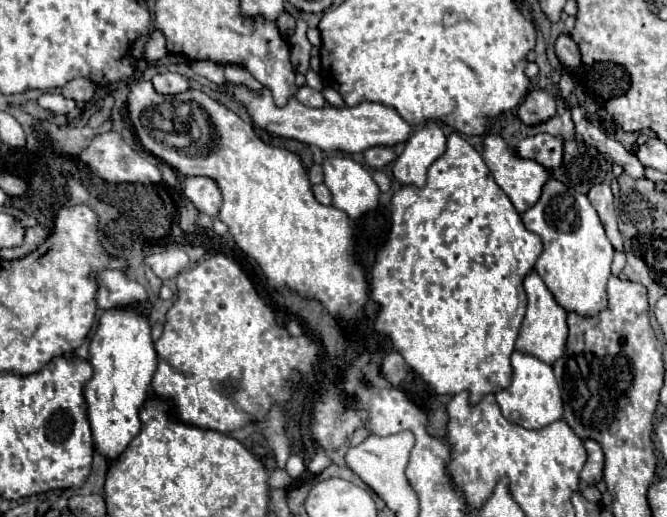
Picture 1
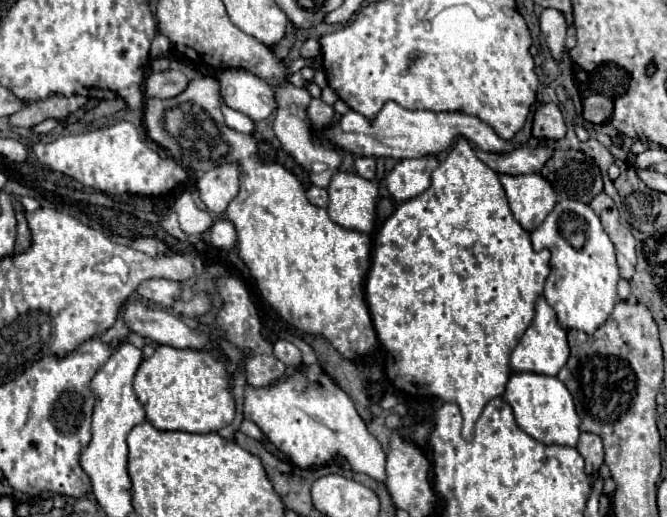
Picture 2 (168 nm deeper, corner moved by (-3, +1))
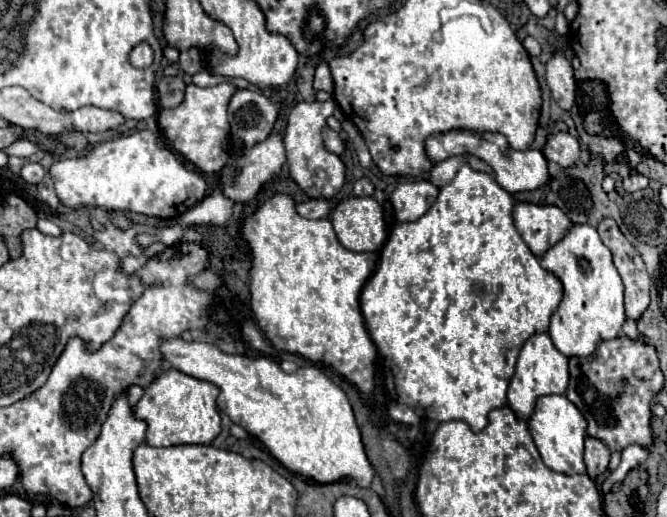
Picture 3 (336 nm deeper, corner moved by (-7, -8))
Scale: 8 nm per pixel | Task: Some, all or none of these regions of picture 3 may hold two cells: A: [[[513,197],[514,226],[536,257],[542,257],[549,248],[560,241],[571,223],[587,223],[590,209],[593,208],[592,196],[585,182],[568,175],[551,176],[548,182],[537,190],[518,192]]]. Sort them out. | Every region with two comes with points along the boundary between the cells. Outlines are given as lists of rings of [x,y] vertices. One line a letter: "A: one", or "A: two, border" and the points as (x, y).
A: two, border (515, 201), (526, 200), (533, 203), (555, 205), (571, 222)

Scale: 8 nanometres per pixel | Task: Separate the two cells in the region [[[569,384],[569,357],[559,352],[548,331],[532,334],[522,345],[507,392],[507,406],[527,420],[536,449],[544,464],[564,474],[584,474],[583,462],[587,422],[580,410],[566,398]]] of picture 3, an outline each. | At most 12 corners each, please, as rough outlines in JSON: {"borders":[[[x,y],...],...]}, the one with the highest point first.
{"borders":[[[548,331],[522,345],[507,406],[527,420],[537,398],[565,395],[569,357]],[[565,395],[537,398],[527,425],[541,460],[586,472],[587,422]]]}

